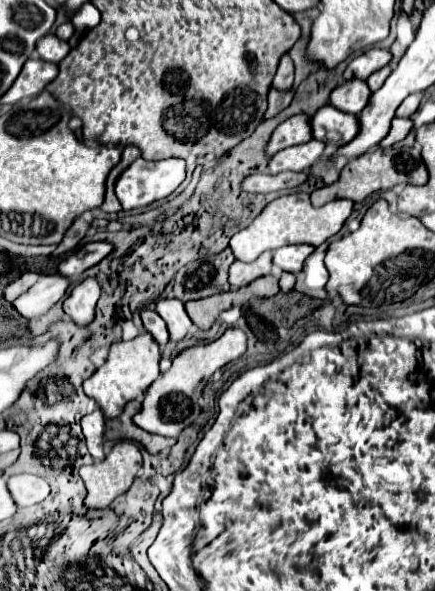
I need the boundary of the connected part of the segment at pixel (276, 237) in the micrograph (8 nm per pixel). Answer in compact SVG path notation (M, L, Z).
M297 191L293 195L283 195L275 201L271 201L261 215L245 229L235 233L231 237L229 247L235 253L235 259L239 261L255 261L263 251L275 251L283 245L295 245L295 243L309 243L309 245L321 245L331 235L339 233L345 219L351 215L353 201L349 199L337 199L331 201L319 209L315 209L309 201L309 193Z

